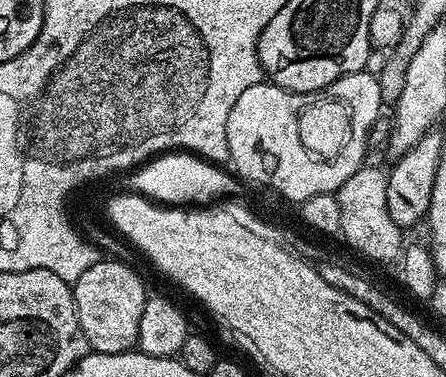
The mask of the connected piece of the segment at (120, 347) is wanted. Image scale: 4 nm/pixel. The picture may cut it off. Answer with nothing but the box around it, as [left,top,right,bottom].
[73,258,148,354]

